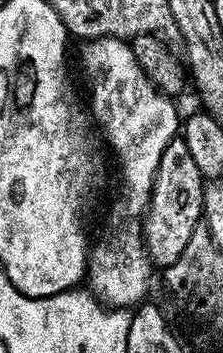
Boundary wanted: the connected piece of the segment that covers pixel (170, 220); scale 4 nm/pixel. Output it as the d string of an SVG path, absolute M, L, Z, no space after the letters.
M176 136L168 148L164 148L164 156L160 156L160 168L156 168L150 193L150 205L144 215L146 253L155 267L165 268L180 260L180 252L184 252L188 240L192 240L196 228L203 221L203 189L204 179L194 157L184 138Z

